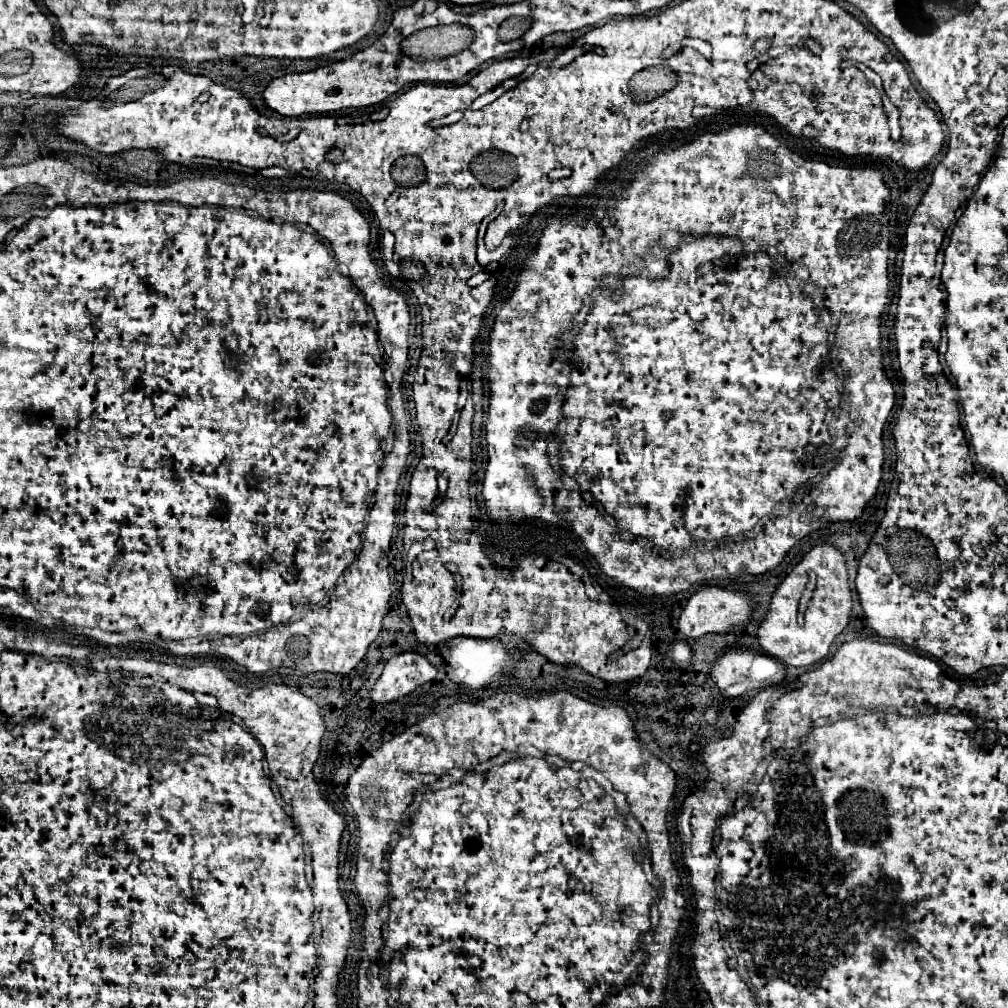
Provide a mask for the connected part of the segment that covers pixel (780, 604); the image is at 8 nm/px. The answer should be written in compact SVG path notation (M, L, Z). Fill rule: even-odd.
M818 545L792 569L776 589L766 617L756 631L760 647L786 665L812 665L822 661L832 641L847 627L853 606L844 555L832 545ZM810 595L808 607L800 621L802 597Z

